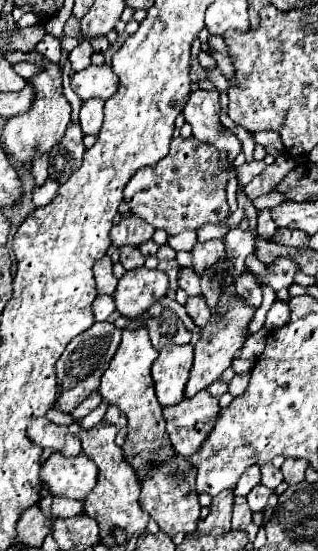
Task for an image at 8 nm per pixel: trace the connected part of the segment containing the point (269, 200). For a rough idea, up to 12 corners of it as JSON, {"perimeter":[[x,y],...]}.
{"perimeter":[[269,192],[253,200],[257,210],[287,202],[283,192]]}

